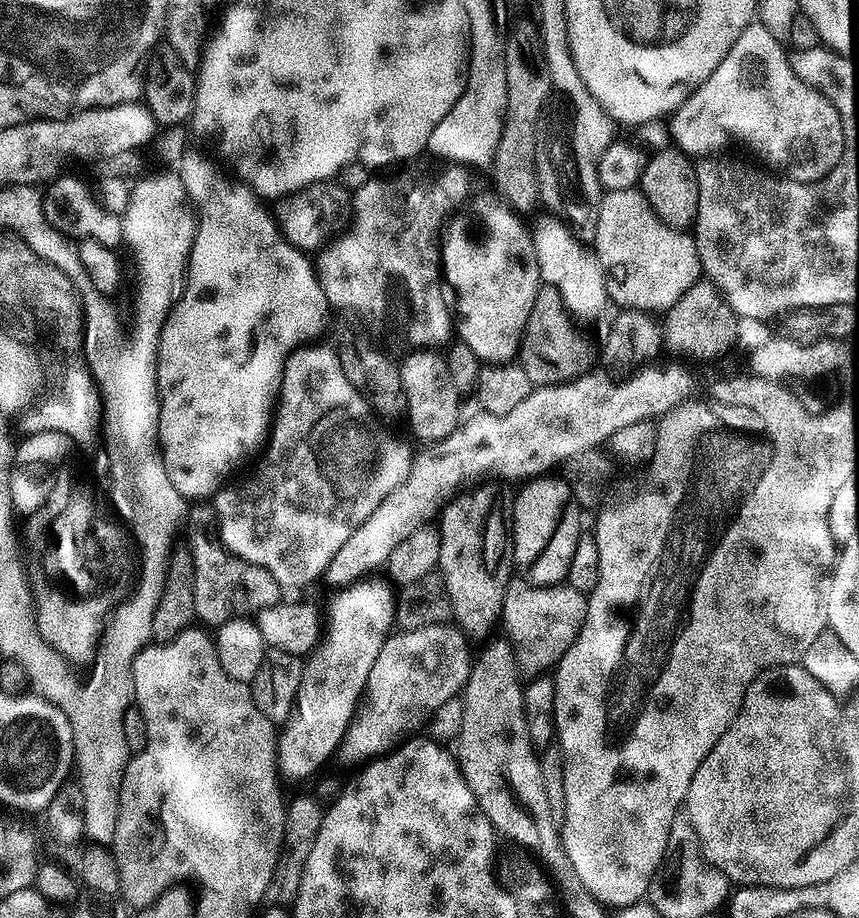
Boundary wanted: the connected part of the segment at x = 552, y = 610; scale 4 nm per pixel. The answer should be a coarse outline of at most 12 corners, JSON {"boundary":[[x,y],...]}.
{"boundary":[[516,582],[503,635],[517,665],[551,669],[575,636],[585,597]]}

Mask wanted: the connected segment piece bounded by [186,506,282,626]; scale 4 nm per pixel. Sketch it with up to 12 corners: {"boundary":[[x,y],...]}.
{"boundary":[[186,512],[195,619],[219,626],[281,603],[281,584]]}

